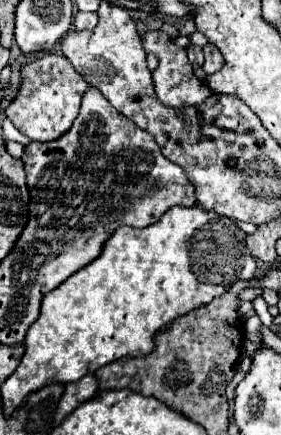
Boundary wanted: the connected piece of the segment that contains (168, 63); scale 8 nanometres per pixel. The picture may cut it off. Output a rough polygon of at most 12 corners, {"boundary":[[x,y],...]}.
{"boundary":[[160,30],[144,38],[160,58],[152,72],[164,106],[184,108],[212,92],[192,74],[186,48]]}

